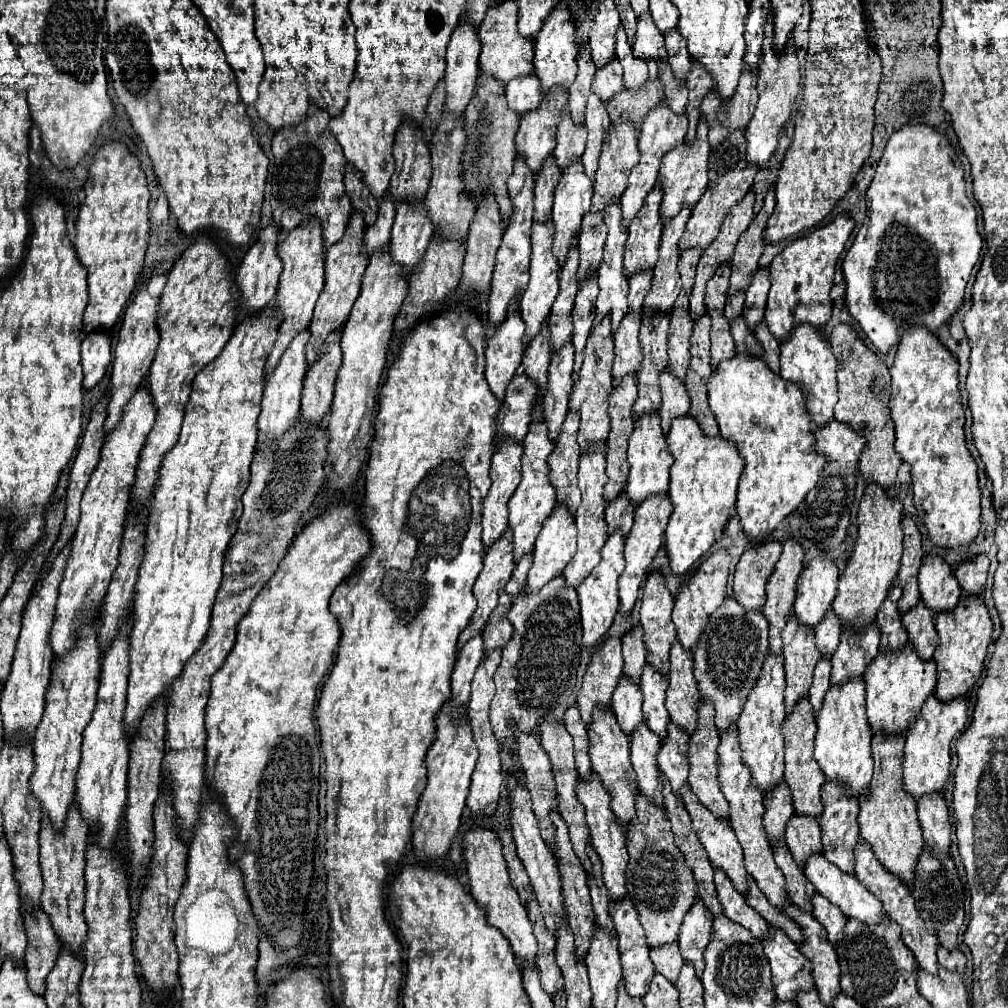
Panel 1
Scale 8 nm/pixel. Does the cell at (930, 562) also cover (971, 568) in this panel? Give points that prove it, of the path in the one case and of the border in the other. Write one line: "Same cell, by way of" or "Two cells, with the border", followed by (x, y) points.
Two cells, with the border (954, 568), (954, 573), (957, 577), (957, 580), (959, 581), (959, 584), (961, 585), (962, 593)

